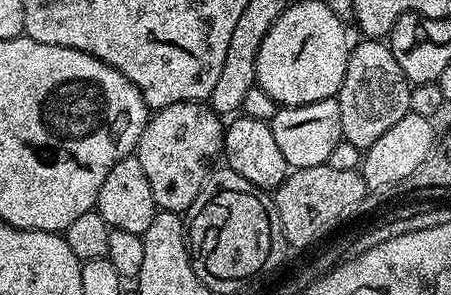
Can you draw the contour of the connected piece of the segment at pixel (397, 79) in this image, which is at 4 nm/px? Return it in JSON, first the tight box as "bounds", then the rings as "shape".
{"bounds":[336,38,413,150],"shape":[[[376,38],[361,39],[361,44],[351,49],[346,62],[346,74],[342,86],[336,93],[340,115],[340,135],[346,142],[354,142],[361,150],[367,150],[398,122],[398,118],[412,111],[410,94],[413,85],[406,78],[398,58],[394,58],[391,47]]]}

